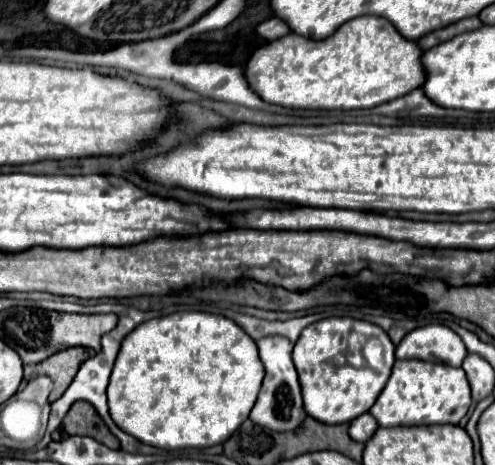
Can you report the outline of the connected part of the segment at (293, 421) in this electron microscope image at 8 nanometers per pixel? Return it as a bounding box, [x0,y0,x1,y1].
[250,337,306,431]

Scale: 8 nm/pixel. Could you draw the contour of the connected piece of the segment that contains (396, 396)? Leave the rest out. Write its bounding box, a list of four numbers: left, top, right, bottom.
[370,361,470,427]

